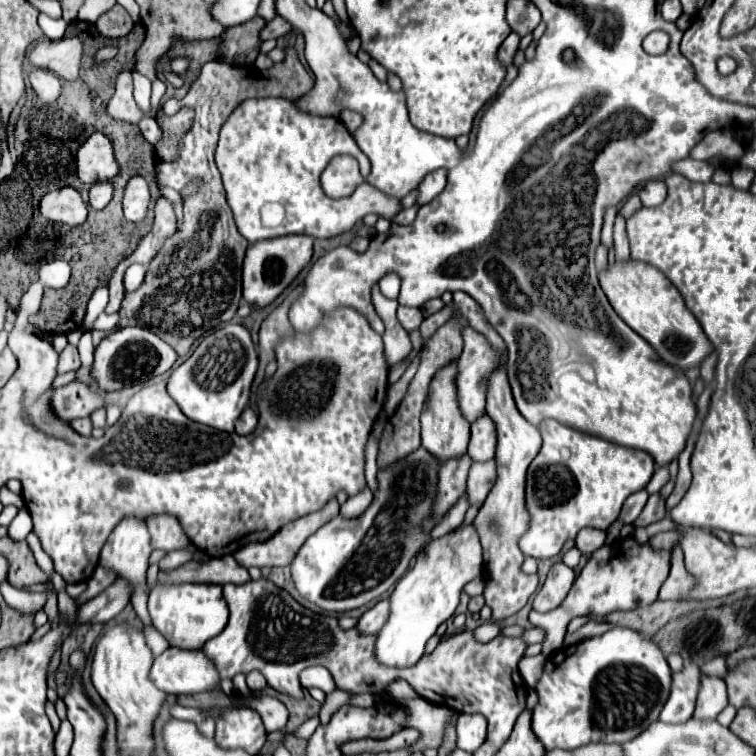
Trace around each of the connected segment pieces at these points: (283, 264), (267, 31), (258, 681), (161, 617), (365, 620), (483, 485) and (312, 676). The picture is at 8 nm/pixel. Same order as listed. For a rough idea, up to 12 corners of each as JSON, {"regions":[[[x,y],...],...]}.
{"regions":[[[309,235],[247,247],[243,299],[269,305],[311,261]],[[281,17],[261,29],[261,41],[279,39],[291,31]],[[259,671],[247,675],[247,685],[253,691],[267,687],[267,681]],[[159,583],[155,629],[201,649],[227,625],[221,585]],[[389,599],[361,615],[357,629],[377,633],[389,619]],[[495,459],[473,463],[467,477],[471,503],[483,503],[497,479]],[[325,667],[303,669],[299,681],[305,689],[319,687],[325,693],[335,689]]]}

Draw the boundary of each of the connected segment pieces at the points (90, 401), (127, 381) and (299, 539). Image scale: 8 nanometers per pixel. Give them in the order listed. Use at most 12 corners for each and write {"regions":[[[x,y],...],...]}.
{"regions":[[[85,383],[53,391],[51,411],[61,421],[105,407]],[[125,327],[95,347],[91,377],[105,393],[171,369],[177,353]],[[331,499],[321,511],[287,523],[265,543],[234,557],[243,567],[291,565],[303,543],[337,517]]]}

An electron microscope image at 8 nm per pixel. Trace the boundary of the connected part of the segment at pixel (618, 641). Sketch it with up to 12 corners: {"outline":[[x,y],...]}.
{"outline":[[617,625],[547,657],[533,731],[547,751],[627,743],[671,669]]}

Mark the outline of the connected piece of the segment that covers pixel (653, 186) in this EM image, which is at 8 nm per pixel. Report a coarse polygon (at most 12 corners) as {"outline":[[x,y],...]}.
{"outline":[[647,181],[639,199],[647,207],[661,205],[667,195],[663,181]]}

